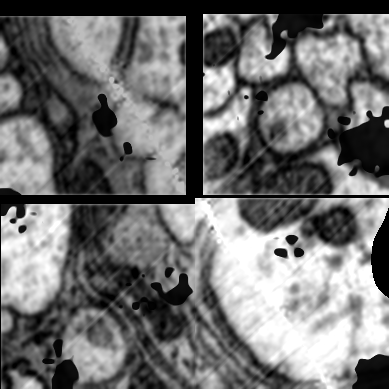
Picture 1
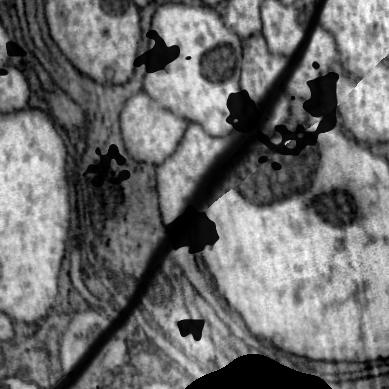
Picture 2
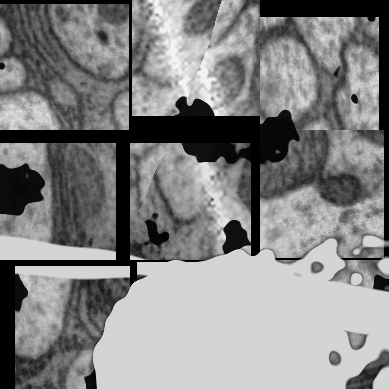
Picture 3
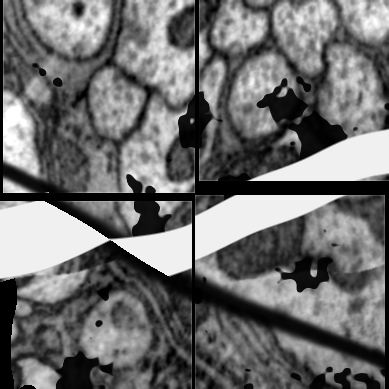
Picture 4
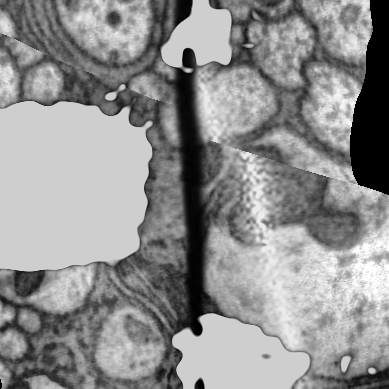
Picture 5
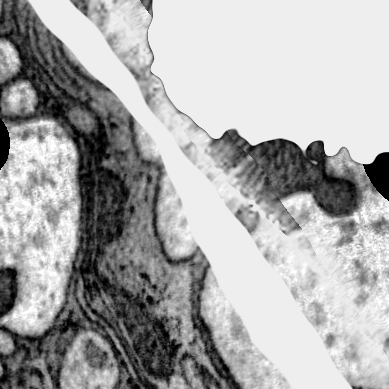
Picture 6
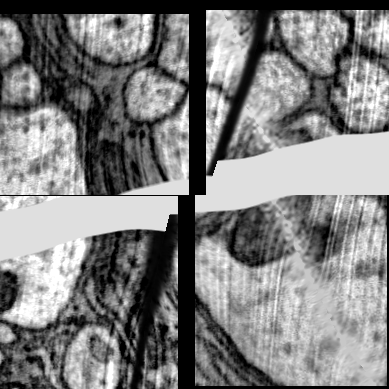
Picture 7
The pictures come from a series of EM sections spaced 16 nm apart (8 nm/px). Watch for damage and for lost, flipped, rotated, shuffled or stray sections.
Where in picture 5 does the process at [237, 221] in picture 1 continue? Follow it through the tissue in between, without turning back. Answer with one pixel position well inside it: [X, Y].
[347, 311]

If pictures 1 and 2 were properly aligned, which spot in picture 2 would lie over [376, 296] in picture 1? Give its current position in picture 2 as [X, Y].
[382, 280]

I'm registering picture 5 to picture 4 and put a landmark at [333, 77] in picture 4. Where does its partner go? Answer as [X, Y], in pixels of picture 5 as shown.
[316, 91]

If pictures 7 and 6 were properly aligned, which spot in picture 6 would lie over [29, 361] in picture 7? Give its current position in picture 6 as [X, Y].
[29, 374]

